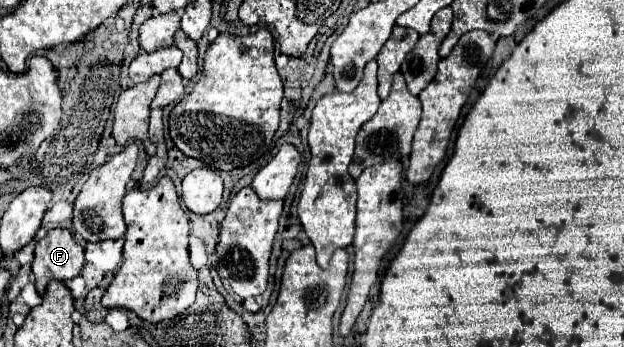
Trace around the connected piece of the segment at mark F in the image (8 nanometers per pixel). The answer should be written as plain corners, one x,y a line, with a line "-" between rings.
53,228
35,244
33,276
39,294
45,294
49,280
67,280
81,272
85,264
83,246
65,228

